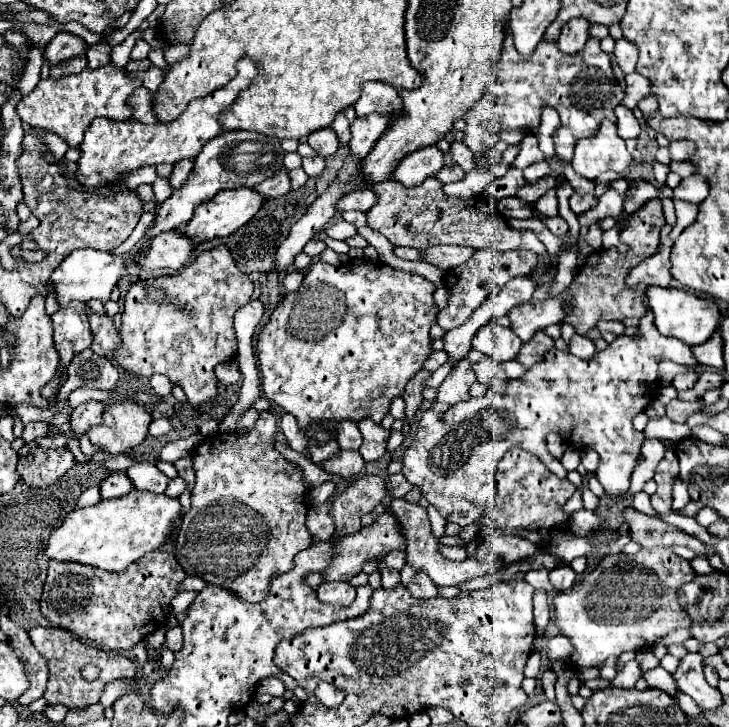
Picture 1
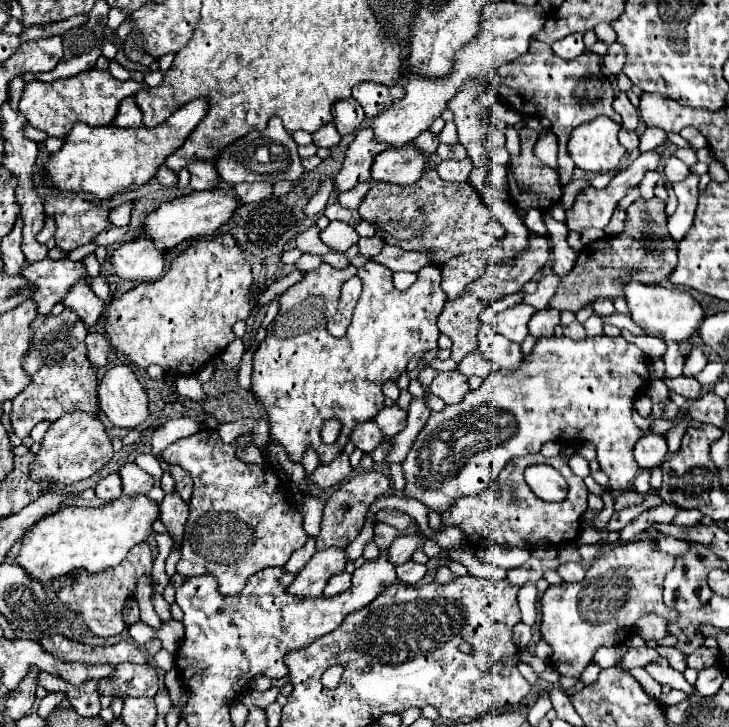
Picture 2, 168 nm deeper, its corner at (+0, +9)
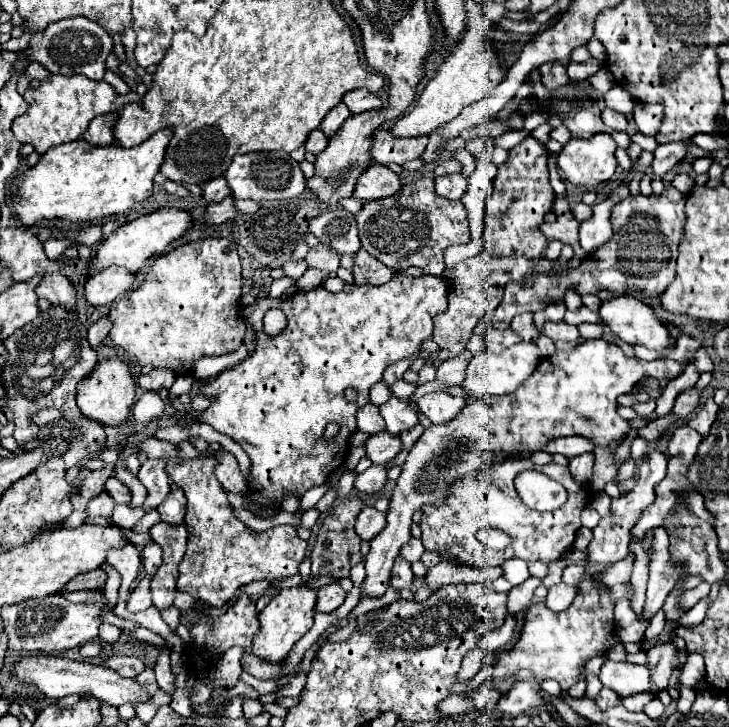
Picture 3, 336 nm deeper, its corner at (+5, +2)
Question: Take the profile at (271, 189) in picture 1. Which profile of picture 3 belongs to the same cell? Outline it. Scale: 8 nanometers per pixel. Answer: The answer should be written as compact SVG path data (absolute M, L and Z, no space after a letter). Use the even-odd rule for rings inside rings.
M228 196L224 198L222 202L216 202L216 204L208 204L206 206L206 222L208 224L222 224L226 220L232 220L236 218L240 212L234 208L234 198Z

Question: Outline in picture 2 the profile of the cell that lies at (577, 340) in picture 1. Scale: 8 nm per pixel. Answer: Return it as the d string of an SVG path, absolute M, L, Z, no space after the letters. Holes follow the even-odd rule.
M573 321L571 325L563 327L563 333L565 333L565 337L575 339L575 341L579 341L579 339L585 339L585 337L587 337L587 335L585 335L585 327L583 327L579 321Z

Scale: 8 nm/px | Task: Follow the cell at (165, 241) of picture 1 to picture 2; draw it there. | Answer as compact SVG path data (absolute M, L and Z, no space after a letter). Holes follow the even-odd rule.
M149 239L123 243L111 255L113 275L125 281L159 279L165 267L165 251L157 251Z

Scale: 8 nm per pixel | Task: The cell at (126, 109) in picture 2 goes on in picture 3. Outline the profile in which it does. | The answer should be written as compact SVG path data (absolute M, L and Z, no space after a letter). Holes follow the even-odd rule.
M118 114L96 116L96 118L90 122L90 126L88 126L88 130L84 132L82 138L84 138L86 142L94 144L94 146L108 146L108 144L112 144L112 142L116 140L114 134L112 134L114 124L116 124L116 118L118 118Z

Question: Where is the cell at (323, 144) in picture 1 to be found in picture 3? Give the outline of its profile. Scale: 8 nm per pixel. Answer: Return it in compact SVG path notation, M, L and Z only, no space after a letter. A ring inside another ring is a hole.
M314 130L314 132L308 136L306 152L312 152L312 154L316 156L316 154L320 154L326 146L328 146L328 138L324 136L324 132L322 132L322 130Z

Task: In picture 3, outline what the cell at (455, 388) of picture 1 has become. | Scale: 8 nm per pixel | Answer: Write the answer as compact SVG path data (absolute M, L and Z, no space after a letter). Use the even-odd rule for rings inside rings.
M432 392L418 400L420 410L432 420L432 424L444 424L452 420L464 404L466 404L464 398L450 396L446 392Z

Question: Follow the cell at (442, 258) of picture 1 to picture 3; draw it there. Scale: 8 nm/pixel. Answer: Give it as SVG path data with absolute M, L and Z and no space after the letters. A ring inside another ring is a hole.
M358 250L352 272L356 284L384 284L396 274L394 270L388 270L388 266L384 266L382 262L376 262L376 258L372 258L366 250Z

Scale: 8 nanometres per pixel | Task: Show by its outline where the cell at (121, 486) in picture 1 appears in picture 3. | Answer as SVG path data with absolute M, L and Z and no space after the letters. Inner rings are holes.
M100 492L96 498L92 498L90 500L90 504L88 504L88 516L104 516L104 518L110 518L110 514L112 514L112 508L114 508L114 502L112 502L112 498L108 498L108 494L104 494L104 492Z

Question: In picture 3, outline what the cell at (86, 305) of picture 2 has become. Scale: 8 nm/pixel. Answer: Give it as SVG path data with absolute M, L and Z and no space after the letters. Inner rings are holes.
M58 272L46 274L44 280L38 284L36 294L40 298L50 300L54 306L60 306L60 308L66 308L70 312L76 312L76 304L78 304L76 288L66 276L62 276Z

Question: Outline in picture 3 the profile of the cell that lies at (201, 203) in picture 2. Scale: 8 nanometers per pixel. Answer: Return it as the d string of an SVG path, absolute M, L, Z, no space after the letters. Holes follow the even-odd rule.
M160 208L152 214L144 214L124 226L120 226L118 230L114 230L98 248L96 258L94 258L94 268L90 268L90 274L96 274L112 264L122 266L130 272L138 272L146 260L154 254L160 254L166 250L168 244L172 244L174 240L182 238L188 230L192 228L192 214L180 208Z

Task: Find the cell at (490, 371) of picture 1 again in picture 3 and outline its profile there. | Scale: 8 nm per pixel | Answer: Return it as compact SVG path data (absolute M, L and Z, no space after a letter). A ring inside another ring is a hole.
M464 350L458 358L450 358L450 360L442 362L442 366L436 372L436 378L432 382L426 382L426 384L418 386L412 400L418 400L420 396L436 392L436 390L446 390L446 388L452 388L452 386L460 386L460 382L464 382L464 370L468 368L470 358L472 358L470 350Z

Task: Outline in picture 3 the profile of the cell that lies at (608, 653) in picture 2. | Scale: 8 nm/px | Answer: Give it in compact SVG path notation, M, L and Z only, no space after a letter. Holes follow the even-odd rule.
M606 660L598 678L606 688L618 692L618 696L630 696L634 692L646 692L652 688L652 676L648 666L628 662Z

